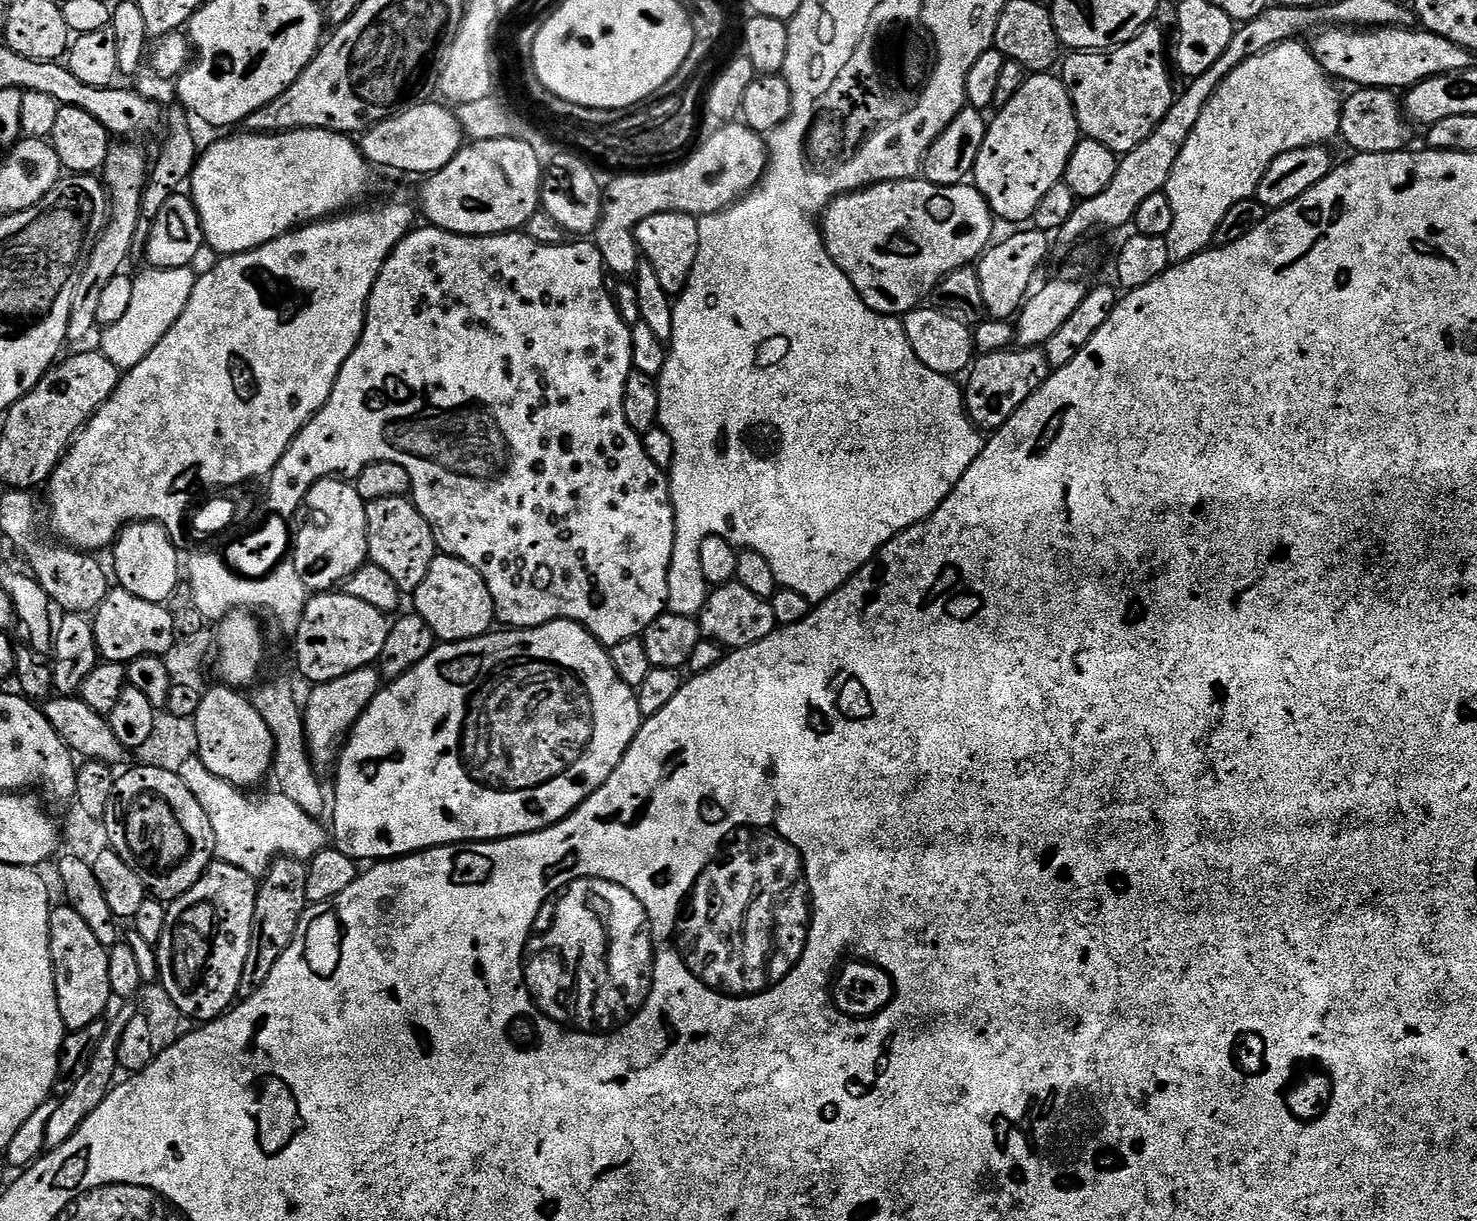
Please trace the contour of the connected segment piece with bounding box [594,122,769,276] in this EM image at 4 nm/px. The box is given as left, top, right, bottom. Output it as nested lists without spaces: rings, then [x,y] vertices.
[[[728,122],[717,128],[720,129],[685,164],[680,164],[669,172],[648,172],[645,176],[620,176],[606,184],[602,192],[600,225],[595,230],[594,243],[602,254],[605,269],[611,275],[612,272],[616,276],[623,274],[624,248],[631,247],[636,228],[646,218],[663,212],[684,212],[697,218],[709,216],[729,208],[759,185],[760,179],[768,171],[769,158],[765,137],[759,132],[750,131],[743,122]]]

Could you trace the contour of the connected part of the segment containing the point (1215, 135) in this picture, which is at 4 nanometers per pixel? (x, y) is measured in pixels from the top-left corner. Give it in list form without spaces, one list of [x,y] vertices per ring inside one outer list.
[[[1289,42],[1242,62],[1226,82],[1216,87],[1194,130],[1190,130],[1190,138],[1186,138],[1186,146],[1182,146],[1178,162],[1174,162],[1174,170],[1170,170],[1166,191],[1170,206],[1174,206],[1174,226],[1170,226],[1166,239],[1173,261],[1189,260],[1213,247],[1222,218],[1226,218],[1238,202],[1255,197],[1274,158],[1290,150],[1324,146],[1329,143],[1327,140],[1340,136],[1342,95],[1338,89],[1332,88],[1331,83],[1333,81],[1324,67],[1305,45],[1303,48],[1300,42]]]

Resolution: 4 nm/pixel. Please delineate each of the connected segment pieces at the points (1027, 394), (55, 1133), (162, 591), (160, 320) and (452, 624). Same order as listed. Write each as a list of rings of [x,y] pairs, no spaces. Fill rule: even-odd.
[[[1020,348],[980,356],[967,377],[968,388],[966,384],[963,389],[969,418],[984,430],[1001,428],[1010,422],[1010,418],[1014,418],[1016,411],[1037,392],[1040,385],[1048,381],[1049,375],[1048,359],[1040,348]]]
[[[132,1002],[125,1003],[120,1006],[124,1008],[117,1010],[116,1017],[112,1021],[110,1019],[107,1021],[104,1036],[98,1042],[98,1050],[94,1050],[94,1058],[90,1058],[90,1066],[86,1069],[86,1074],[78,1078],[78,1083],[74,1086],[74,1090],[70,1090],[70,1094],[59,1097],[58,1110],[54,1110],[50,1123],[46,1126],[46,1149],[51,1150],[70,1142],[78,1126],[82,1126],[82,1122],[86,1122],[86,1118],[90,1118],[90,1114],[94,1114],[94,1110],[102,1106],[102,1102],[112,1091],[114,1081],[117,1079],[116,1072],[118,1073],[118,1042],[122,1038],[122,1030],[126,1030],[126,1022],[130,1022],[130,1018],[138,1014],[137,1005],[136,1008],[134,1005],[135,1003]]]
[[[137,520],[124,526],[120,535],[114,541],[115,548],[116,553],[112,556],[113,562],[116,563],[115,583],[138,598],[146,598],[146,602],[154,602],[155,604],[167,602],[170,596],[174,594],[175,588],[182,581],[182,558],[180,562],[180,556],[176,553],[178,544],[177,541],[170,538],[167,530],[153,520]]]
[[[149,267],[139,277],[133,279],[134,295],[130,297],[130,306],[119,322],[107,325],[103,329],[104,337],[98,344],[99,351],[104,353],[114,366],[127,370],[138,366],[158,342],[178,322],[182,310],[186,310],[186,302],[190,302],[190,294],[196,285],[196,277],[191,267],[187,268],[153,268]]]
[[[437,554],[434,562],[430,562],[430,570],[426,574],[426,578],[422,578],[422,586],[416,588],[414,599],[416,599],[415,615],[424,619],[426,626],[430,626],[430,630],[440,642],[453,644],[459,640],[473,640],[479,636],[486,636],[493,631],[498,620],[496,603],[482,578],[482,574],[478,574],[478,570],[474,570],[474,566],[453,556]]]

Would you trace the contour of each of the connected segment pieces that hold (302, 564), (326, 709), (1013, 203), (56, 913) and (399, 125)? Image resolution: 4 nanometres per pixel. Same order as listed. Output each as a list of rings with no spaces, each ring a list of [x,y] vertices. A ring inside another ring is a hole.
[[[329,478],[320,480],[308,491],[306,508],[309,508],[312,513],[308,516],[308,525],[295,533],[294,563],[309,593],[331,592],[337,586],[343,585],[344,581],[353,576],[368,560],[366,502],[358,494],[355,483],[344,478]]]
[[[375,667],[359,668],[337,680],[317,684],[308,696],[308,705],[303,705],[304,730],[307,736],[307,751],[312,764],[329,766],[337,763],[338,757],[351,733],[360,721],[360,715],[380,693],[382,677]]]
[[[1032,74],[1025,79],[1022,90],[1018,90],[1018,94],[1014,94],[1014,98],[1010,98],[1010,102],[1006,102],[1006,106],[999,109],[995,113],[996,117],[988,120],[988,129],[986,130],[986,138],[982,142],[982,150],[978,150],[978,162],[974,173],[974,187],[977,188],[986,198],[986,202],[992,208],[993,213],[997,217],[1000,216],[1010,223],[1016,224],[1012,226],[1020,226],[1025,222],[1031,221],[1032,215],[1038,210],[1038,204],[1042,202],[1042,198],[1054,187],[1055,184],[1061,183],[1064,179],[1064,171],[1066,170],[1066,162],[1070,162],[1070,154],[1074,154],[1074,146],[1082,139],[1080,131],[1080,123],[1076,117],[1076,111],[1072,105],[1072,99],[1068,93],[1068,87],[1064,85],[1063,79],[1056,74]]]
[[[62,906],[53,907],[48,913],[48,941],[52,951],[52,969],[56,979],[56,997],[58,998],[58,1010],[62,1014],[62,1022],[65,1029],[75,1030],[90,1026],[96,1020],[101,1019],[108,1008],[108,1003],[114,1000],[112,987],[110,986],[110,962],[108,961],[108,948],[98,942],[86,919],[78,914],[78,910]]]
[[[435,103],[419,104],[402,114],[371,125],[363,133],[364,141],[361,139],[358,144],[369,165],[377,169],[393,168],[396,172],[424,172],[423,174],[437,172],[448,165],[460,153],[461,148],[465,147],[466,137],[455,111],[443,103]]]

